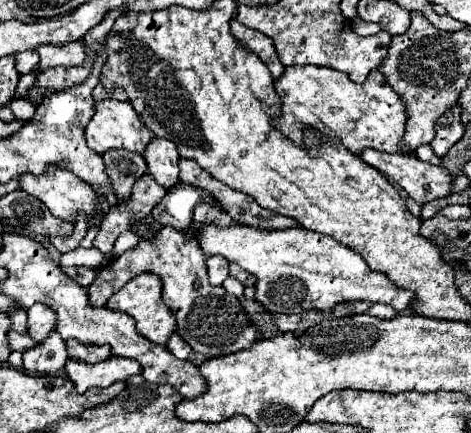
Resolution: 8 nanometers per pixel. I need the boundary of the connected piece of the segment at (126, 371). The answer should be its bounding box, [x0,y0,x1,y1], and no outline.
[65,357,141,393]

